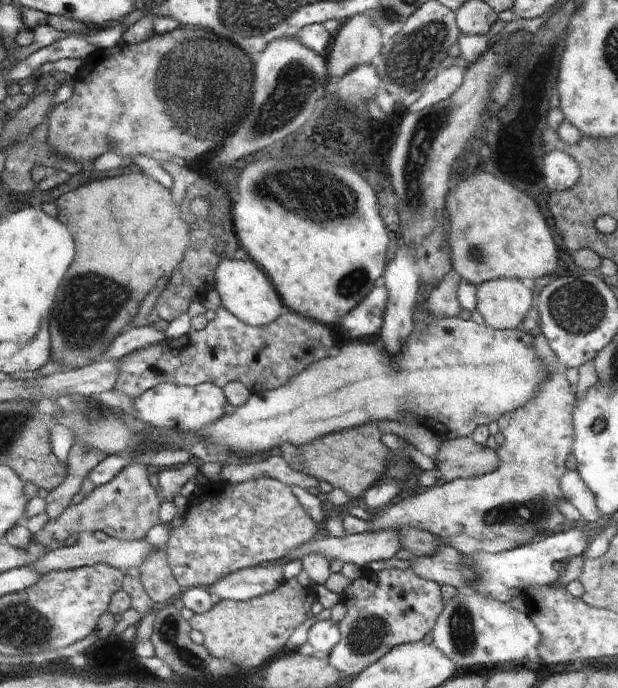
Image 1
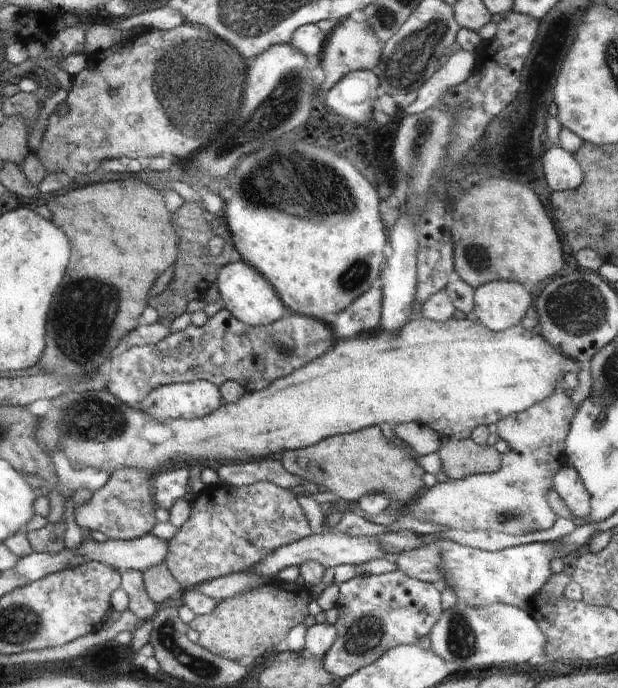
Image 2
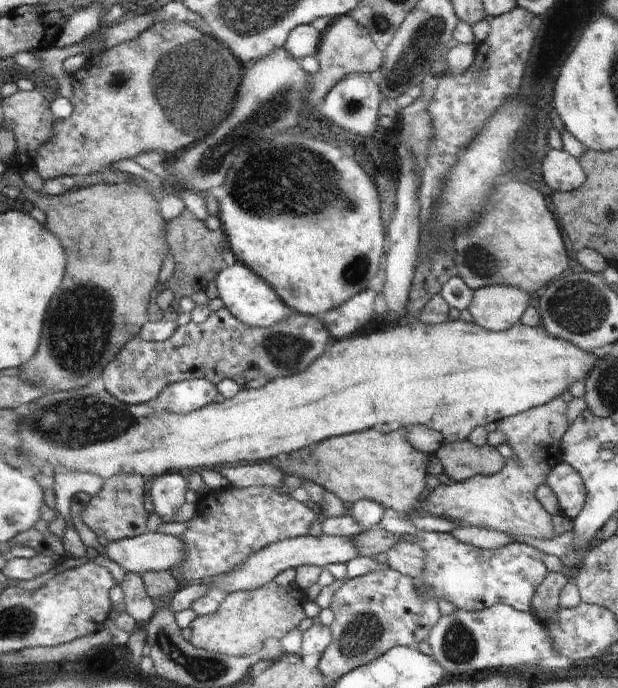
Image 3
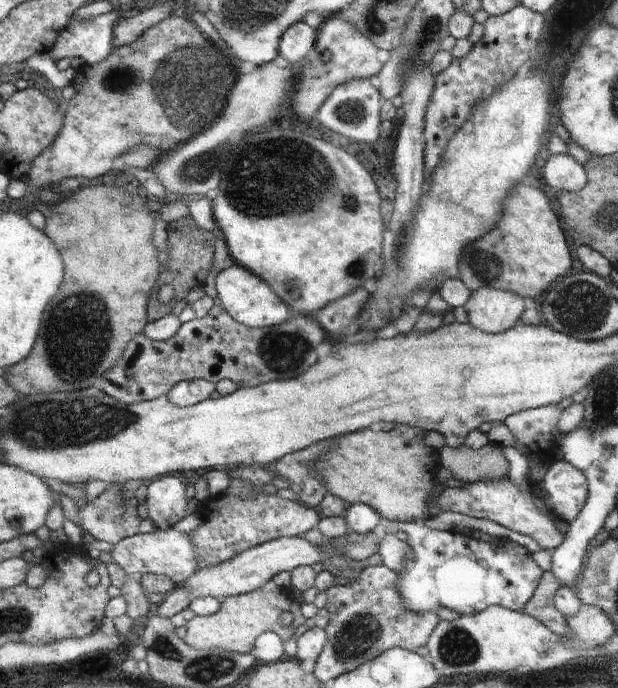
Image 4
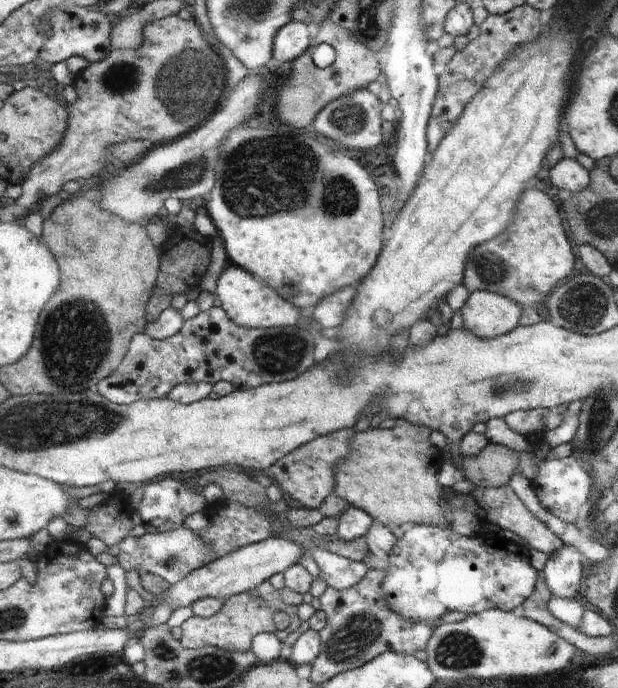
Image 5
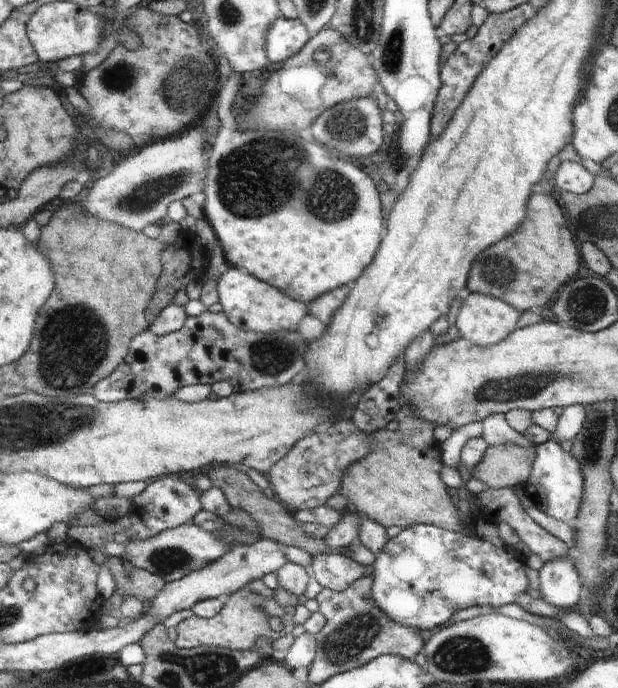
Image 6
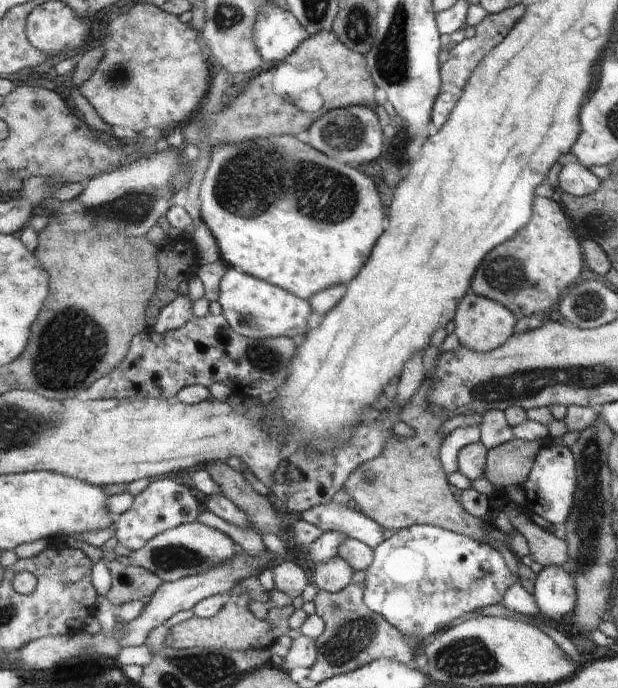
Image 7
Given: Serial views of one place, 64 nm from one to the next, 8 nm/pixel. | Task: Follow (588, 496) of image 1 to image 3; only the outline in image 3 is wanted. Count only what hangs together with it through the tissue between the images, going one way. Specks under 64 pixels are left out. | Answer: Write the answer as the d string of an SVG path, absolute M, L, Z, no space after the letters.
M568 463L557 464L545 482L558 499L560 512L571 520L583 512L587 500L586 483L579 471Z

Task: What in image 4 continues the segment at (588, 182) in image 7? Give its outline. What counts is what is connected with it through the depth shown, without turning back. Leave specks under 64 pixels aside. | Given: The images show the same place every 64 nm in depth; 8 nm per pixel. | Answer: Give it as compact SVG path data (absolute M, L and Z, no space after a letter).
M560 153L558 156L548 156L544 168L544 178L552 188L559 192L575 192L583 189L587 183L587 174L583 165L578 163L568 153Z

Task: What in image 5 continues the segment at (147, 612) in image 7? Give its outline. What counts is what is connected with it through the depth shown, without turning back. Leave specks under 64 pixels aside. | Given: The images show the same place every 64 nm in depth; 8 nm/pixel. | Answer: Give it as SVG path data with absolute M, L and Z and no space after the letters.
M270 537L259 543L243 546L242 549L235 550L225 557L216 558L208 565L202 565L182 581L170 585L164 594L164 601L173 602L175 608L188 607L198 599L208 597L226 599L229 596L248 592L276 573L283 573L292 564L297 564L304 556L304 552L307 552L306 548L284 537Z

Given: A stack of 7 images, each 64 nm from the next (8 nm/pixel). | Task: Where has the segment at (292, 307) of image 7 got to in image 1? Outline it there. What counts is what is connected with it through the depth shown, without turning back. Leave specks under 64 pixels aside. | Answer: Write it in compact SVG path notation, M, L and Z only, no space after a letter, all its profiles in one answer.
M226 259L216 269L216 290L221 298L221 306L227 308L244 323L259 327L278 320L286 312L276 290L268 282L266 273L254 264L252 259Z

